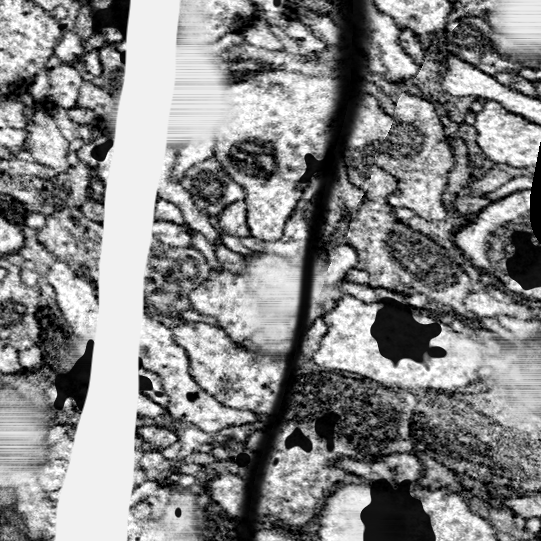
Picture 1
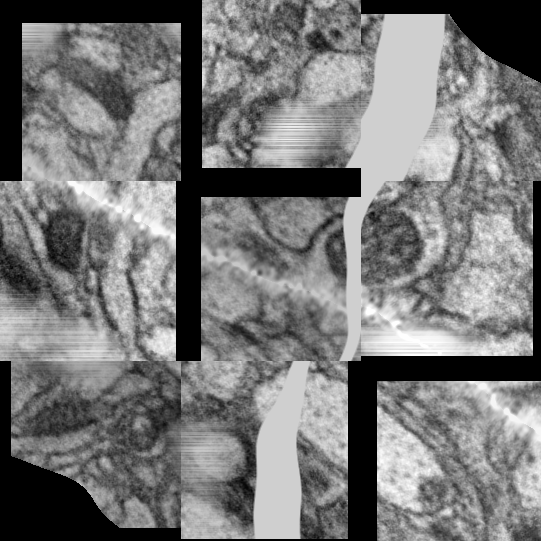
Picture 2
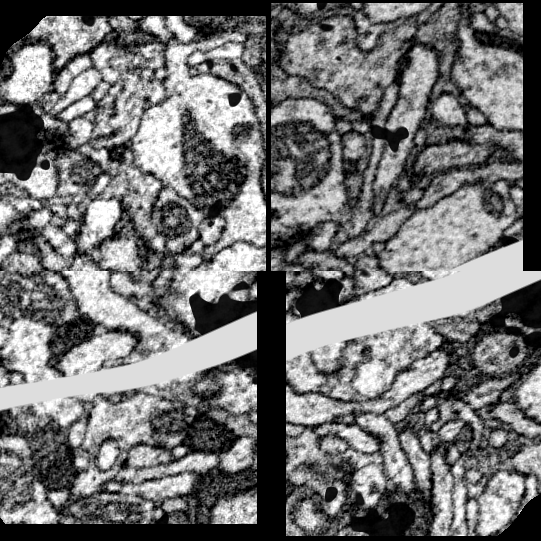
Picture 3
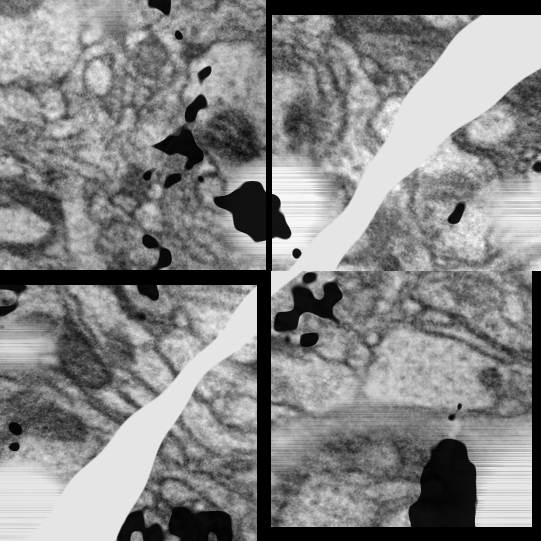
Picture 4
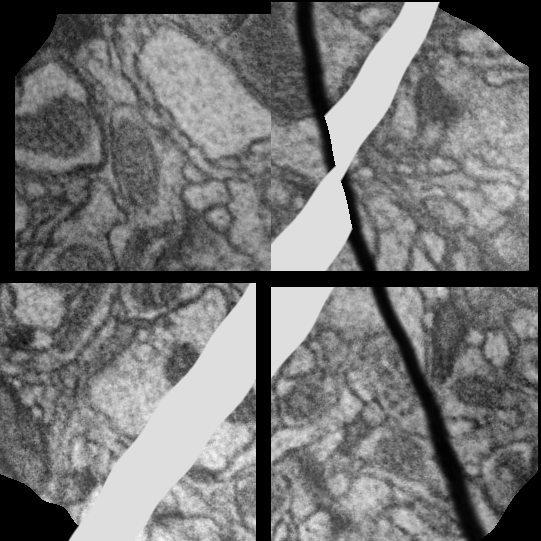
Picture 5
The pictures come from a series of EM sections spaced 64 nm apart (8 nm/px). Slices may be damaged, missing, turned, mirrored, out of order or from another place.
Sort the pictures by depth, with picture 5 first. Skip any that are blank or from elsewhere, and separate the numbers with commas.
5, 1, 4, 2, 3

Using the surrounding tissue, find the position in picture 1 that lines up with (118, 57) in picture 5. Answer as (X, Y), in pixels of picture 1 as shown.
(496, 333)

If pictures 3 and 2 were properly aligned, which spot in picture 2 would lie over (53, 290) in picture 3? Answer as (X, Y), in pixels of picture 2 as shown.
(152, 68)

